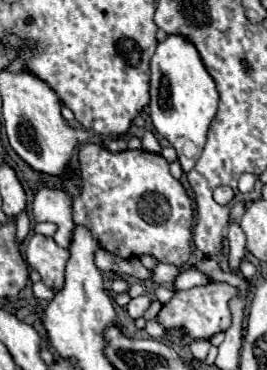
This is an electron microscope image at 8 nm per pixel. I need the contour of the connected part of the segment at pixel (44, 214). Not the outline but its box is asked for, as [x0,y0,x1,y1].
[33,187,73,247]

